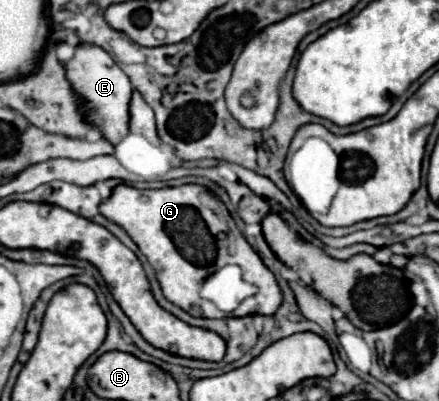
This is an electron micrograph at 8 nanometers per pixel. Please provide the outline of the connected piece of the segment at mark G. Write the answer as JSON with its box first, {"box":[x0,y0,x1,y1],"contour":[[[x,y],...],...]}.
{"box":[100,184,282,318],"contour":[[[118,184],[110,198],[100,206],[102,216],[110,222],[122,226],[130,238],[136,242],[140,252],[146,256],[148,264],[154,268],[160,282],[162,294],[168,302],[180,306],[192,316],[202,318],[224,318],[226,312],[216,308],[210,300],[200,298],[200,284],[226,264],[236,264],[242,268],[242,278],[258,288],[252,298],[246,298],[232,316],[252,316],[252,314],[274,314],[282,302],[282,292],[274,274],[264,266],[260,256],[244,240],[242,232],[236,228],[232,216],[212,206],[204,206],[202,194],[204,186],[186,184],[178,188],[160,190],[138,190],[126,184]]]}

